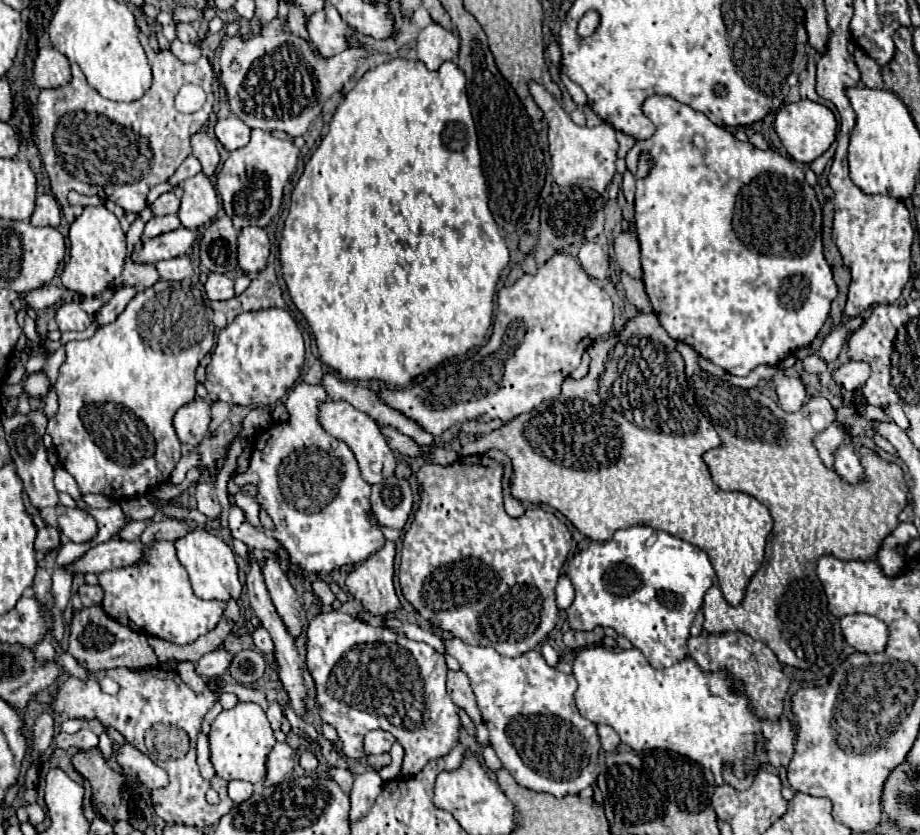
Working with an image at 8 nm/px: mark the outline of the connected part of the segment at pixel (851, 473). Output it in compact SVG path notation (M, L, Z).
M847 442L843 446L839 446L835 452L835 462L833 462L833 470L841 476L841 480L845 484L857 484L857 482L865 482L865 470L861 466L861 458L857 452L857 446L853 442Z

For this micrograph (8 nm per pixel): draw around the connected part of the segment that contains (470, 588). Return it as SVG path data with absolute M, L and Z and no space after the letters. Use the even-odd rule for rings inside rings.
M489 456L459 458L451 466L425 464L417 472L417 482L423 486L421 506L403 538L399 568L405 600L425 620L471 646L491 646L511 658L537 650L559 618L555 586L571 552L567 526L541 508L535 508L533 518L509 518L503 508L503 466Z

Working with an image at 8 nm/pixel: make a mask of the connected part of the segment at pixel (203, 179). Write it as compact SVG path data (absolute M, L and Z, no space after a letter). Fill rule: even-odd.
M199 172L197 176L187 178L183 182L181 208L177 212L177 216L181 218L181 224L185 228L197 230L209 224L211 220L215 220L217 212L219 212L219 196L209 176Z

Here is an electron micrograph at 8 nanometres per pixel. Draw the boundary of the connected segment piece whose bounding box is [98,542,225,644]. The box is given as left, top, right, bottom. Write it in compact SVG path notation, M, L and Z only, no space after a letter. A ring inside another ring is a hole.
M153 542L151 552L145 556L145 560L137 566L129 568L117 568L117 570L107 570L98 575L98 582L104 592L102 607L111 618L119 620L121 624L129 626L131 630L139 634L149 634L157 636L161 640L173 642L173 644L191 644L195 642L201 634L207 634L217 626L221 620L221 614L225 610L225 602L219 600L201 600L193 594L189 578L181 562L177 560L175 546L169 542Z

